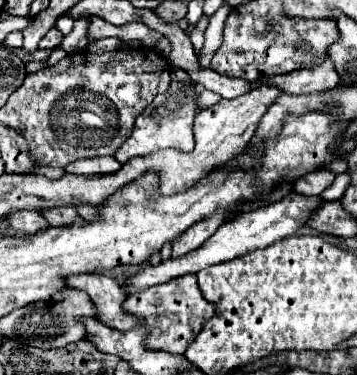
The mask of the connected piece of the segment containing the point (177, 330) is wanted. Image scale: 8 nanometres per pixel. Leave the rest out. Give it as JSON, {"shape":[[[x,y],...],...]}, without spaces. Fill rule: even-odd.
{"shape":[[[184,274],[182,278],[174,278],[174,282],[166,282],[162,286],[152,286],[150,290],[142,290],[132,294],[122,304],[124,312],[142,320],[142,328],[146,328],[146,348],[162,350],[168,354],[184,354],[188,344],[198,336],[204,322],[214,314],[214,304],[206,302],[196,274]]]}

